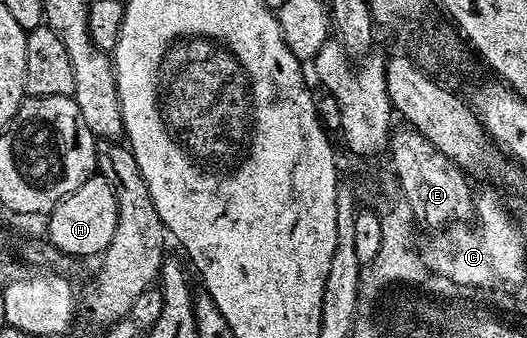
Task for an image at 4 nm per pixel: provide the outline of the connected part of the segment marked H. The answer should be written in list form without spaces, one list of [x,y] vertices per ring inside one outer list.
[[[100,174],[88,176],[74,192],[67,194],[48,213],[49,231],[47,237],[63,254],[72,258],[79,256],[100,257],[105,247],[111,242],[117,225],[117,203],[115,190]]]

